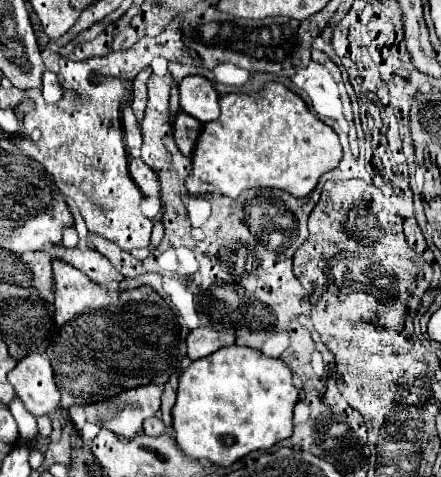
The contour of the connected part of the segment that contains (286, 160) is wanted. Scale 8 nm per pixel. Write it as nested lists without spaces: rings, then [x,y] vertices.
[[[269,81],[257,93],[227,93],[219,97],[221,115],[219,119],[205,123],[199,139],[195,143],[195,151],[191,157],[193,171],[185,179],[185,187],[191,195],[205,193],[221,193],[235,199],[241,191],[251,187],[267,187],[267,189],[283,189],[295,197],[307,197],[315,187],[323,173],[335,169],[341,161],[341,145],[337,133],[325,125],[319,117],[315,117],[307,103],[289,91],[283,83]]]

